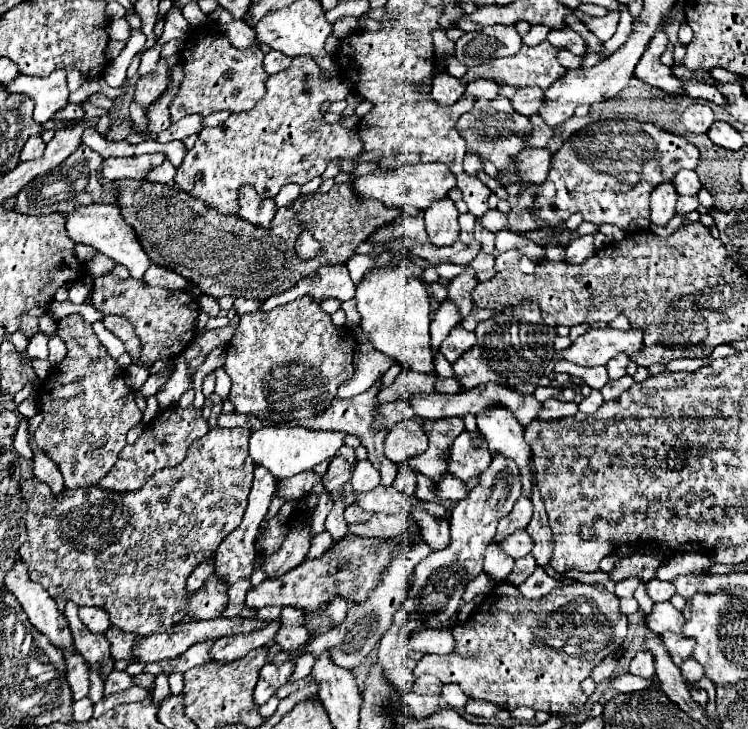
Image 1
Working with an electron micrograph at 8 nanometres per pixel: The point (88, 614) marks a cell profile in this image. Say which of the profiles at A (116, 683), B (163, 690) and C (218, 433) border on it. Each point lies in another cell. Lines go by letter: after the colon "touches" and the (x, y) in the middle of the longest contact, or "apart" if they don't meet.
A: apart
B: apart
C: touches (101, 608)

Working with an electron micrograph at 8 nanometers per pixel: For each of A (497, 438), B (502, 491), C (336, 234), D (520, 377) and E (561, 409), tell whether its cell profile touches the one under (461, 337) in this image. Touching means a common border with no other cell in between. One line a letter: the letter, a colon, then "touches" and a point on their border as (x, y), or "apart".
A: apart
B: apart
C: apart
D: touches (467, 349)
E: apart

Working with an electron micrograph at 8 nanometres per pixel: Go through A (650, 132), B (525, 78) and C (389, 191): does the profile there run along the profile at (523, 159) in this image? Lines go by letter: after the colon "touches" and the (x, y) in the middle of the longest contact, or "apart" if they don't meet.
A: touches (547, 175)
B: apart
C: apart

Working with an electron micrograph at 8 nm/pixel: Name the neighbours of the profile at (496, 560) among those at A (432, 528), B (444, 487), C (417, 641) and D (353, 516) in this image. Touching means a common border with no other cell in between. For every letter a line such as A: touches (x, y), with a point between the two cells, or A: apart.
A: apart
B: apart
C: apart
D: apart

